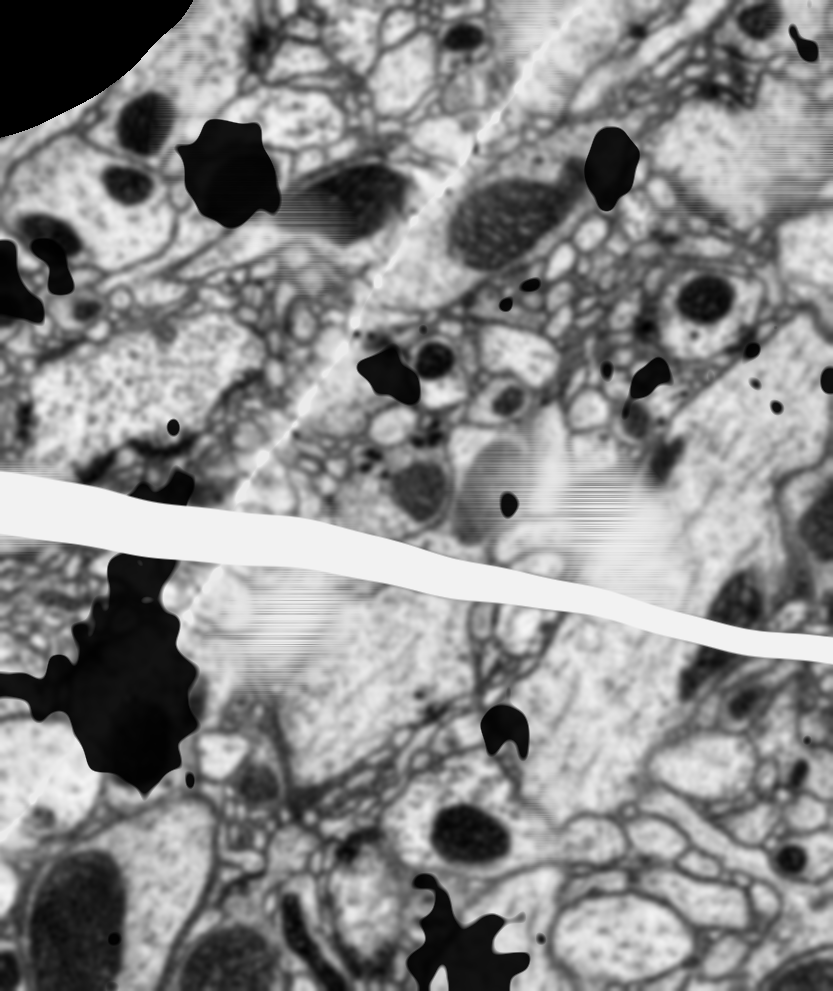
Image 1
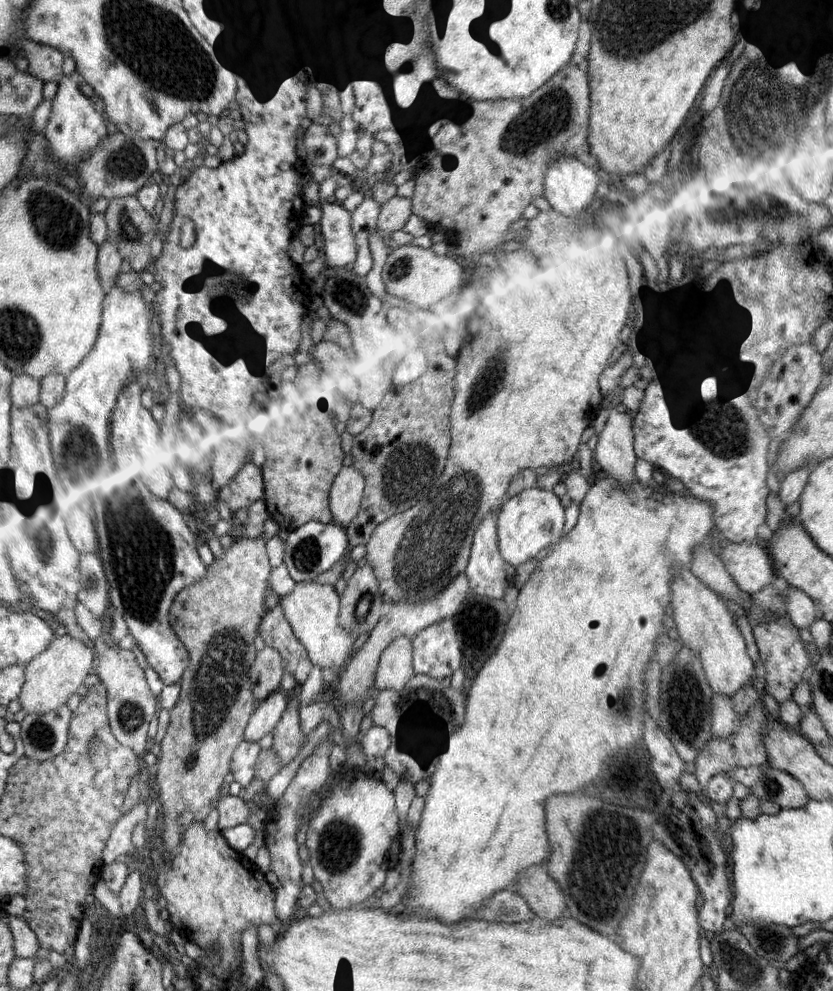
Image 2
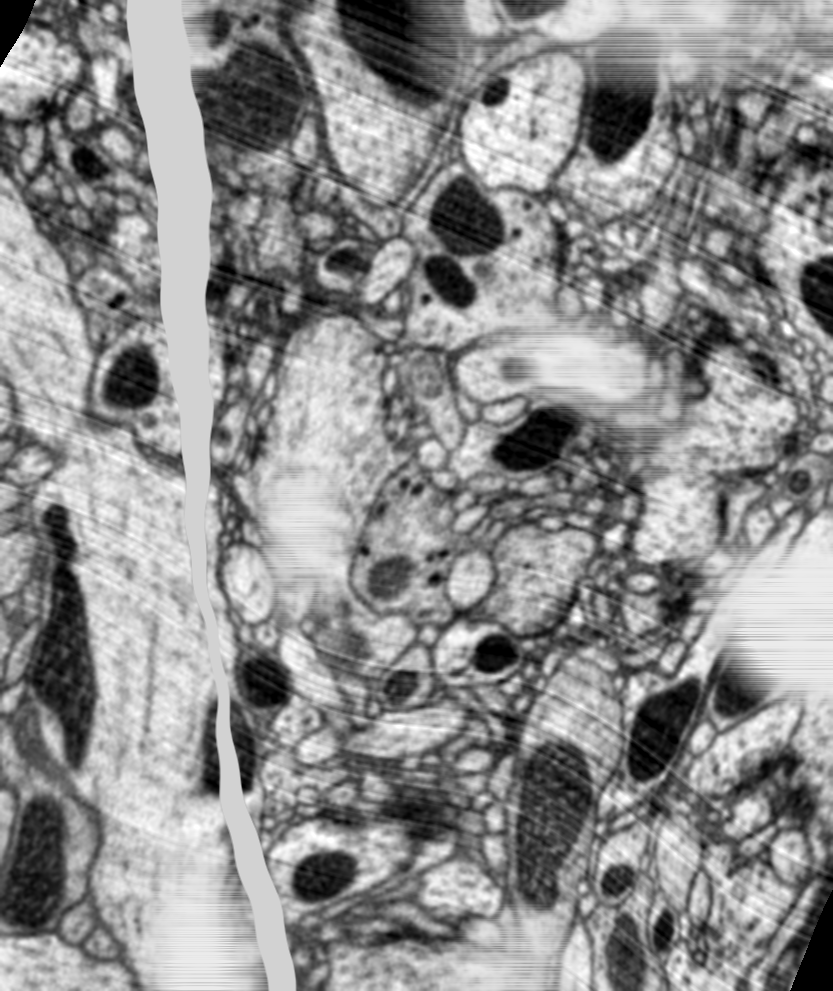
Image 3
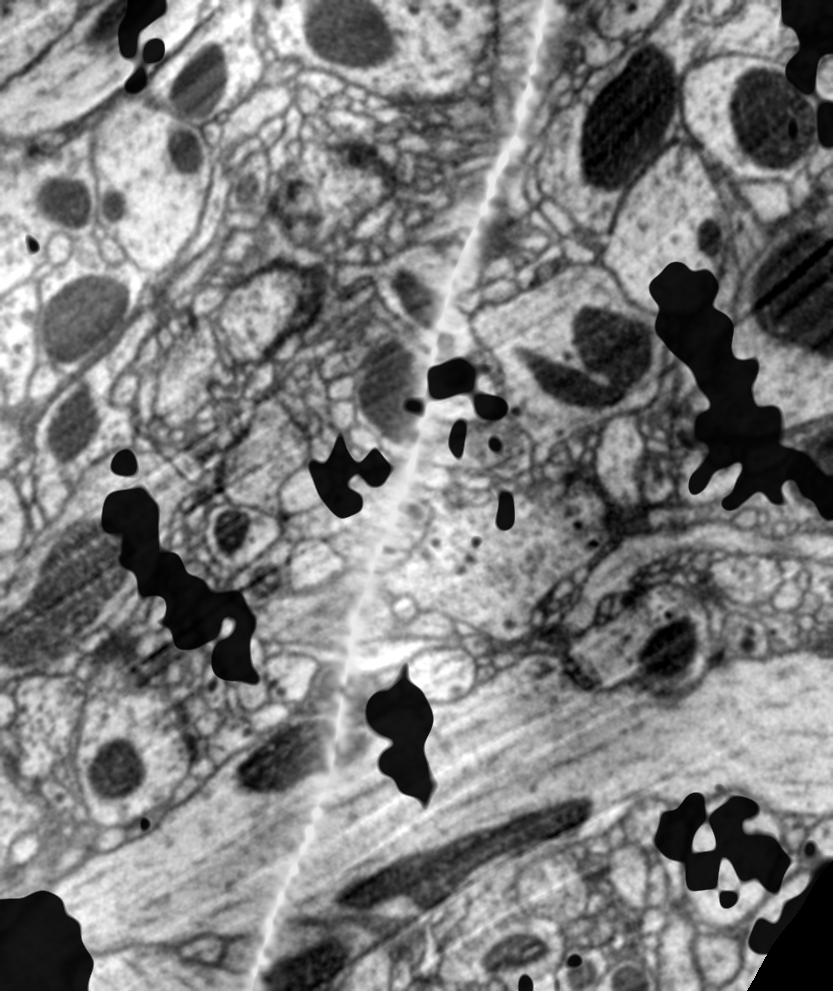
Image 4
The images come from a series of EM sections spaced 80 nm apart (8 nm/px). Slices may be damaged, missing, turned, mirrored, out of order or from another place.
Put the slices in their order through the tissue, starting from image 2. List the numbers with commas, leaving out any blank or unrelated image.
2, 1, 3, 4

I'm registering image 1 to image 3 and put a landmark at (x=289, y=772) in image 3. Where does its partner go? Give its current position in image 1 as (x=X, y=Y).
(x=636, y=409)

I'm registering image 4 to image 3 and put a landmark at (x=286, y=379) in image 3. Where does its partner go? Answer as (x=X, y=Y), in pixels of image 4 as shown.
(x=582, y=558)

